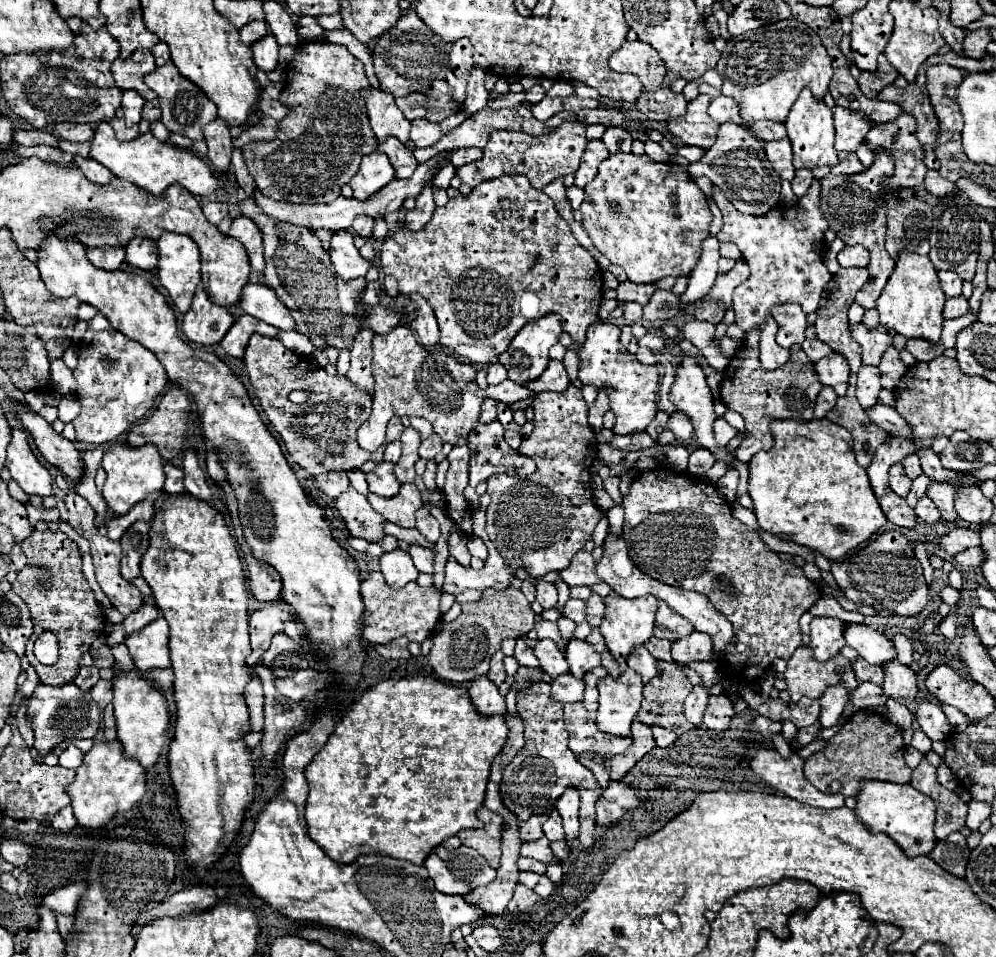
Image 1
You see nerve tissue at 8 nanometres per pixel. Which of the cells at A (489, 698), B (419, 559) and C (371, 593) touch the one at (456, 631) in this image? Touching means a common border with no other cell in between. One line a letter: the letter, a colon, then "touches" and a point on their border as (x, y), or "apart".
A: touches (476, 677)
B: apart
C: touches (435, 630)

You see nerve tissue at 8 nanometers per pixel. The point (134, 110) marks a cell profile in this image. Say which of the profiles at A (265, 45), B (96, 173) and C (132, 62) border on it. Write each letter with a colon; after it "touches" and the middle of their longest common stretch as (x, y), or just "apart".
A: apart
B: apart
C: touches (136, 92)

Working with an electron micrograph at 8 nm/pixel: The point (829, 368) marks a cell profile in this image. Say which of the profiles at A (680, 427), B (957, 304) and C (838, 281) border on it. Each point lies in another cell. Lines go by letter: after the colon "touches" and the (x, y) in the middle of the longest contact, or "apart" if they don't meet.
A: apart
B: apart
C: touches (844, 358)

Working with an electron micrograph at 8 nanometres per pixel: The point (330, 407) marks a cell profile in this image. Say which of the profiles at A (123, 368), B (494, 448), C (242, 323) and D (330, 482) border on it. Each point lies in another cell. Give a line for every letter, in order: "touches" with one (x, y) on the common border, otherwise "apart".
A: apart
B: apart
C: touches (252, 335)
D: touches (330, 470)

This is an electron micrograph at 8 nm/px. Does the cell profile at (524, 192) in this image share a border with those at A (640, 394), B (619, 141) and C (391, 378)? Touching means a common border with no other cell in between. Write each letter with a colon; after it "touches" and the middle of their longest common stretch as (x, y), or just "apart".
A: touches (586, 331)
B: apart
C: touches (454, 356)

